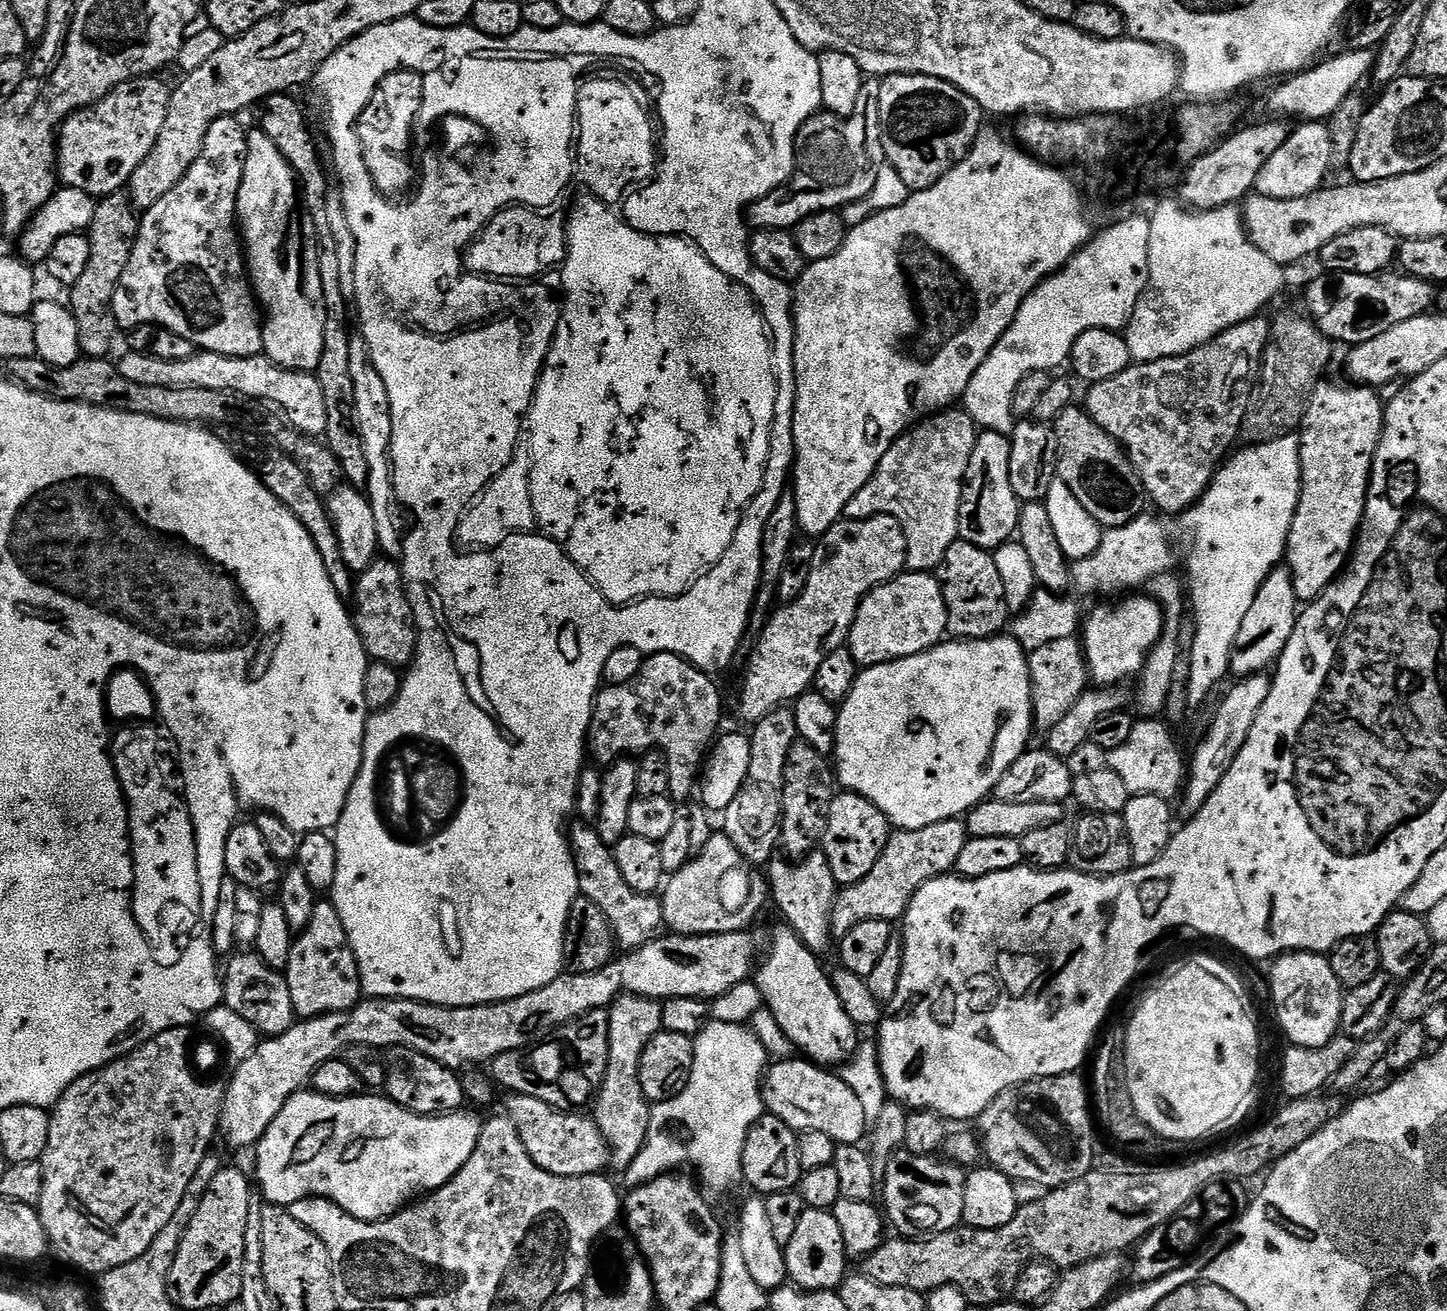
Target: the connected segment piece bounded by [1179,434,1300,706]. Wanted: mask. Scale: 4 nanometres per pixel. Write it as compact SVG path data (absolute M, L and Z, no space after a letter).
M1282 435L1276 440L1242 448L1241 452L1233 451L1221 463L1203 496L1179 517L1188 538L1186 592L1190 597L1190 612L1196 616L1198 624L1189 682L1192 706L1202 703L1223 682L1224 675L1229 675L1232 647L1238 638L1238 630L1242 630L1242 618L1246 618L1250 606L1254 606L1254 598L1264 579L1285 559L1288 531L1300 501L1299 435Z

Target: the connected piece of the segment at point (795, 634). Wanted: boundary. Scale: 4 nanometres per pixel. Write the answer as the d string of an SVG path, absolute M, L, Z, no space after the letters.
M893 516L865 520L841 518L822 538L822 555L810 582L794 602L777 607L759 629L756 649L740 688L740 716L749 722L766 718L775 708L791 705L812 688L818 666L826 654L845 647L858 606L866 594L905 571L908 563L906 534Z

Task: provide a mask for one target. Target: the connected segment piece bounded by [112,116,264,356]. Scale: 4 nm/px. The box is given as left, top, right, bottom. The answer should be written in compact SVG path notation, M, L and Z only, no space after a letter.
M223 116L210 126L206 134L206 142L202 146L202 154L198 154L198 162L186 170L182 182L166 194L166 198L154 202L143 215L140 216L140 229L134 242L134 250L130 254L130 262L126 262L126 270L122 270L122 278L118 282L118 290L114 290L112 299L112 313L117 325L121 329L131 330L141 328L143 324L157 324L160 328L170 330L182 338L196 344L197 349L206 352L217 352L223 356L259 356L264 351L264 325L262 323L262 308L258 303L258 297L250 283L250 277L246 271L246 253L242 247L242 236L238 231L238 217L236 215L236 203L238 202L238 190L242 186L244 177L244 163L248 153L248 132L239 124L239 119Z

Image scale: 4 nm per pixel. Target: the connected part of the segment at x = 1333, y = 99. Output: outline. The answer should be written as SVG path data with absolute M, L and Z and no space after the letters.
M1371 51L1369 53L1344 52L1341 56L1334 57L1333 60L1321 59L1315 66L1289 75L1283 82L1277 83L1280 85L1269 94L1268 108L1272 111L1269 113L1280 118L1297 116L1297 121L1300 122L1327 121L1347 96L1355 93L1364 79L1365 81L1369 79L1373 69L1373 59Z

